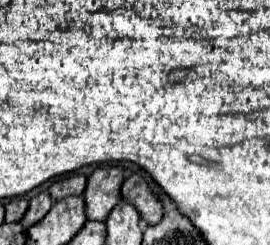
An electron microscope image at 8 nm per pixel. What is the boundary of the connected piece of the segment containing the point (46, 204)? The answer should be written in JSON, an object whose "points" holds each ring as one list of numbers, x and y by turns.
{"points":[[41,192,41,194,37,194,35,198,31,198,31,202,29,202,29,210,25,212,21,224,23,224,25,228,31,228,35,222,39,222,39,220,49,212,51,206,53,206,53,198,49,196,49,192]]}

